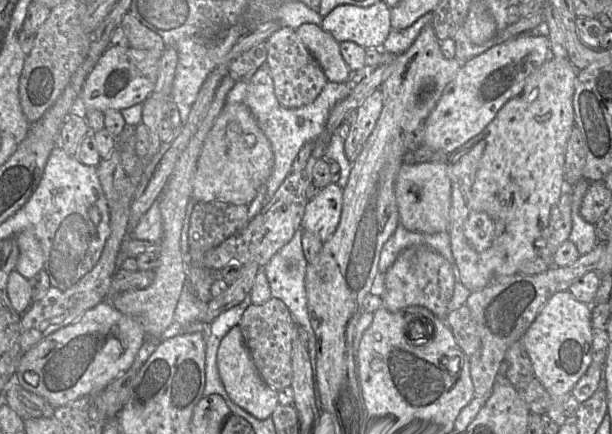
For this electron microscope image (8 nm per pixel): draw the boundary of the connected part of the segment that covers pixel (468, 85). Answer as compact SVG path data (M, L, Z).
M526 35L496 44L465 61L425 119L422 144L447 154L464 145L486 128L508 100L520 94L528 76L549 57L548 37Z

